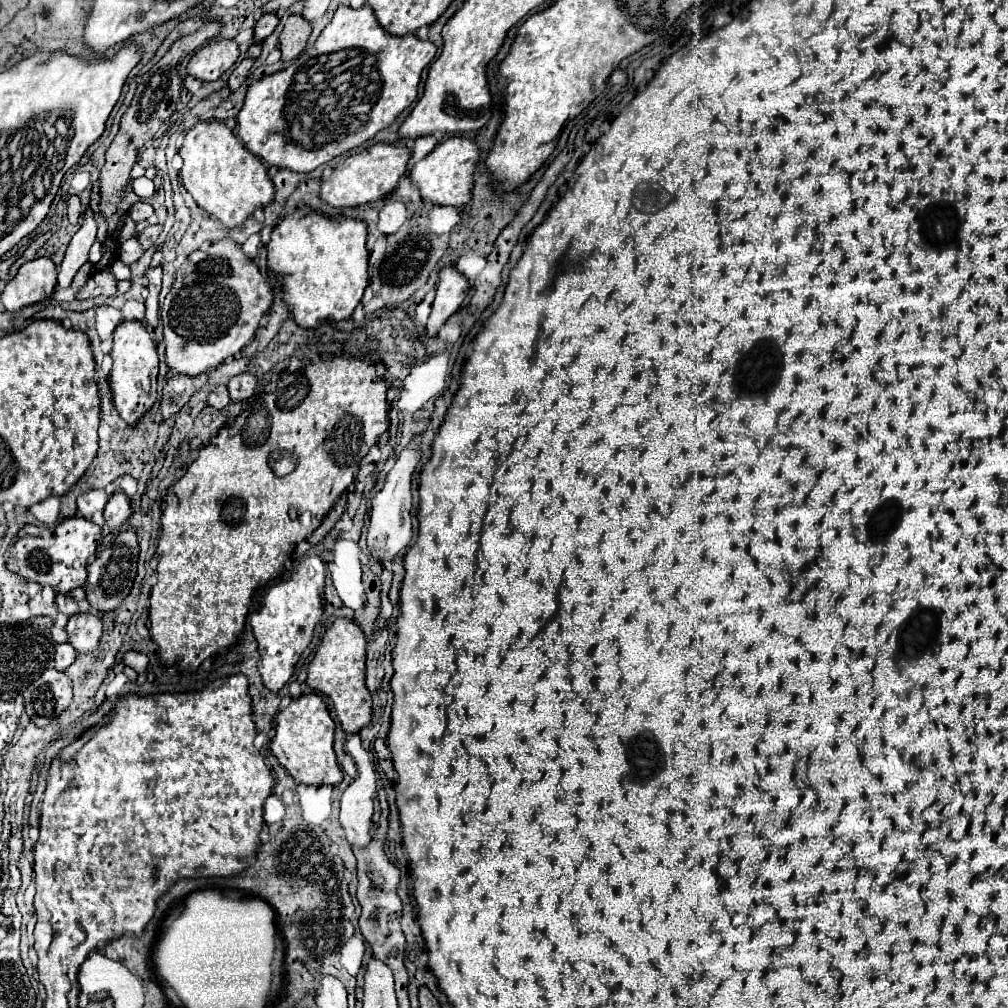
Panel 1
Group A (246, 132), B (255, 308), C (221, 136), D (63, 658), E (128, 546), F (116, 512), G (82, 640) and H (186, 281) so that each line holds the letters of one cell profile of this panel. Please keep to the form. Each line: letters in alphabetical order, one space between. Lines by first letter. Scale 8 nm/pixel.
A
B H
C
D
E
F
G

